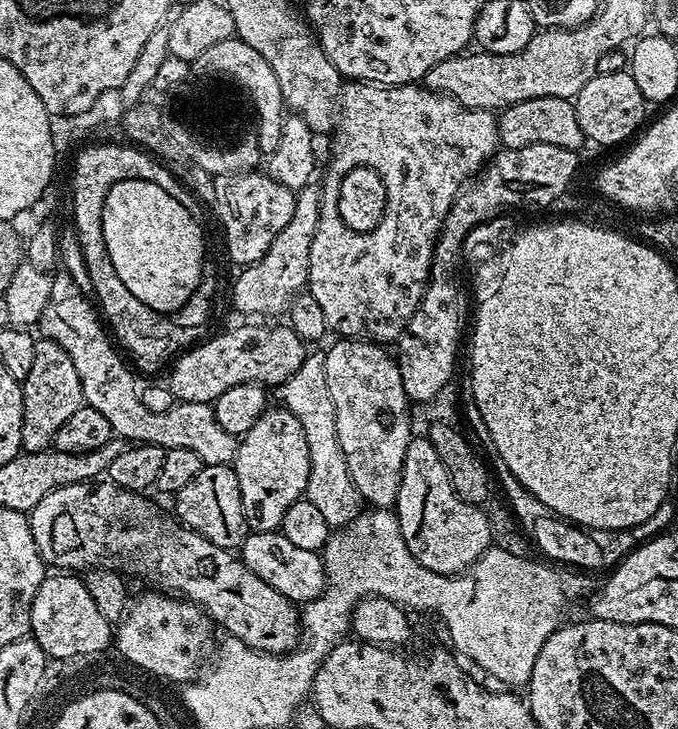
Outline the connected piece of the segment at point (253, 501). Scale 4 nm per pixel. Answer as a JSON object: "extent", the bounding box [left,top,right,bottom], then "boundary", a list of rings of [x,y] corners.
{"extent":[234,406,310,532],"boundary":[[[283,406],[269,407],[260,416],[258,422],[254,422],[254,426],[250,426],[250,430],[242,437],[239,437],[236,446],[236,458],[234,461],[236,477],[238,478],[238,490],[242,490],[242,510],[246,514],[246,522],[248,523],[249,532],[274,532],[279,529],[282,518],[286,518],[286,510],[290,510],[290,506],[294,506],[296,500],[301,499],[308,491],[308,479],[310,478],[310,450],[306,446],[306,434],[302,432],[302,422],[298,422],[298,418]]]}

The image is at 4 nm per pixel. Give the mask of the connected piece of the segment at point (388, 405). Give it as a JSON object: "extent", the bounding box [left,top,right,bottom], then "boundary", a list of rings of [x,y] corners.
{"extent":[324,338,414,509],"boundary":[[[351,338],[334,342],[325,351],[324,365],[347,469],[365,503],[391,509],[397,500],[406,448],[414,434],[410,428],[410,401],[402,387],[401,372],[395,357],[379,344]]]}

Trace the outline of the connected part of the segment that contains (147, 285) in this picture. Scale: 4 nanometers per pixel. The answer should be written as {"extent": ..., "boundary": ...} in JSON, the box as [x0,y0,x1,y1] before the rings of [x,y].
{"extent":[102,180,204,314],"boundary":[[[119,180],[106,194],[102,210],[102,234],[106,250],[122,286],[146,306],[163,314],[177,312],[194,294],[204,268],[204,232],[195,220],[193,209],[182,206],[162,186],[142,180]]]}

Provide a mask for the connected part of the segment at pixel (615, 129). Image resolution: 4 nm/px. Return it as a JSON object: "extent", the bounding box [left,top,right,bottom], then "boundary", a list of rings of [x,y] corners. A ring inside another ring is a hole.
{"extent":[574,70,646,145],"boundary":[[[628,70],[614,74],[597,74],[590,78],[590,82],[586,82],[586,86],[582,86],[580,93],[575,96],[574,103],[578,114],[578,126],[582,126],[585,137],[591,143],[593,140],[596,144],[623,145],[631,141],[645,123],[646,101]]]}

